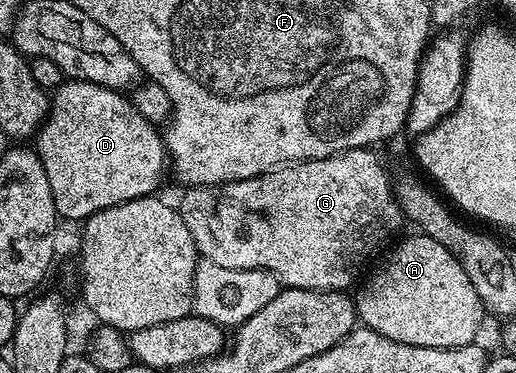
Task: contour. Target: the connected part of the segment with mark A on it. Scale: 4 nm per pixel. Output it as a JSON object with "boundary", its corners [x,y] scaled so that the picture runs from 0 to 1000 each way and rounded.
{"boundary":[[[802,630],[777,646],[688,788],[698,866],[767,920],[860,938],[915,925],[944,842],[932,796],[859,654]]]}

